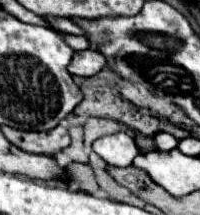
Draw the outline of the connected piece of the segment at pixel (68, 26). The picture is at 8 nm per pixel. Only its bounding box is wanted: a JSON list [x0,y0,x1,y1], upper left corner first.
[42,17,86,36]

